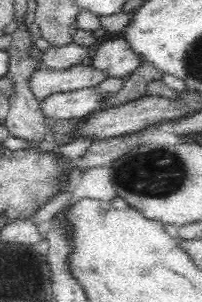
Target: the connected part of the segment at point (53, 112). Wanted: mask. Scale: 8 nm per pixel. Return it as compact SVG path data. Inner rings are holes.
M108 77L99 87L72 92L52 92L38 99L38 108L52 121L76 120L100 108L104 96L114 96L124 84L122 78Z

